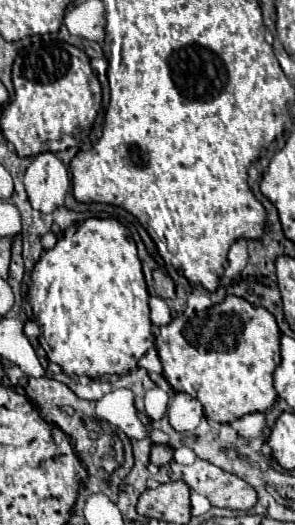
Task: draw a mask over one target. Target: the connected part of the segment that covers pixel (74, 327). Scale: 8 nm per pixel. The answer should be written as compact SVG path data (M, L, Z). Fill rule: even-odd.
M86 219L74 235L60 237L52 249L44 251L32 271L30 305L34 321L40 327L38 341L48 353L48 359L58 363L66 375L98 379L104 375L134 371L138 359L154 347L148 297L132 233L116 219Z

